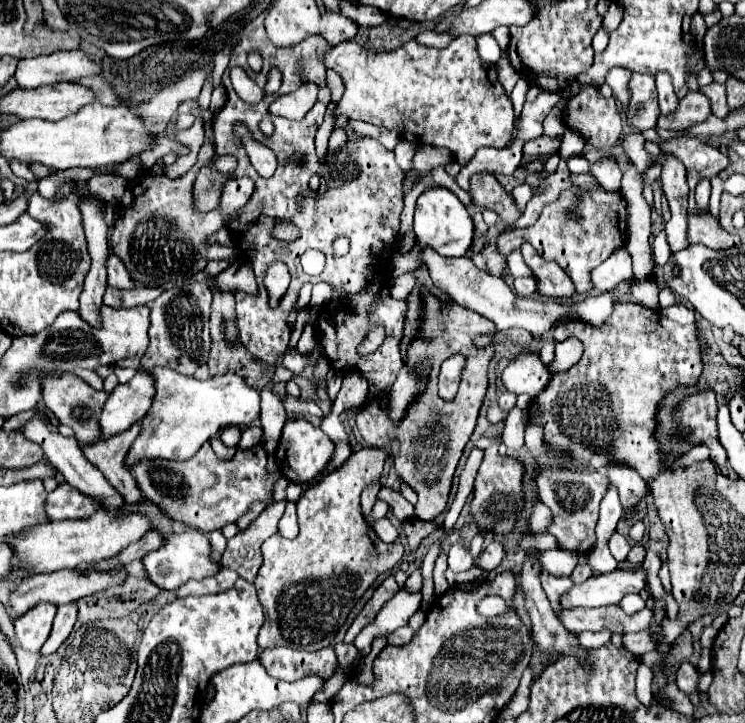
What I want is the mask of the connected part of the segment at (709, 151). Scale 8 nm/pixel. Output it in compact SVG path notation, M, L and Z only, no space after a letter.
M655 129L643 131L643 137L659 143L663 149L667 147L667 151L675 151L675 157L687 169L687 181L693 183L693 189L699 179L703 179L703 177L711 179L713 175L719 175L729 165L727 153L721 153L717 147L713 147L697 137L685 135L685 137L661 143Z

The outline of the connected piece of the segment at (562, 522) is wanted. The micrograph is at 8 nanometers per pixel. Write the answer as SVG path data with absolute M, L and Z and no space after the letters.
M529 437L525 441L533 457L533 467L537 471L537 487L541 493L543 503L551 509L553 521L549 525L549 533L557 539L559 549L575 551L575 553L589 553L595 547L595 525L599 519L599 505L609 487L607 475L601 473L579 473L573 469L563 469L557 461L549 461L543 441L537 437Z

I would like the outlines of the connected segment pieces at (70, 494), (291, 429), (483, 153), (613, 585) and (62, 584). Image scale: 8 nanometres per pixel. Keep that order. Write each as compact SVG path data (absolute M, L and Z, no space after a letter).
M61 483L45 499L45 515L49 517L49 521L87 519L97 513L97 509L99 505L93 505L89 497L83 497L83 493L77 493L77 489L67 483Z
M289 421L283 427L279 447L275 451L275 459L277 459L281 473L285 473L285 477L289 481L309 483L309 481L313 481L313 477L317 477L325 469L325 465L331 459L333 449L335 449L333 441L319 427L311 425L309 421Z
M515 137L507 147L503 149L479 149L473 159L461 167L461 171L457 173L455 181L463 191L469 191L469 179L473 173L479 171L489 171L489 173L497 173L497 175L511 175L515 171L515 167L519 167L521 157L523 157L523 137Z
M615 569L609 575L601 575L595 579L587 579L581 585L573 585L563 597L563 609L575 607L601 607L601 605L617 605L625 595L639 593L645 585L645 569L637 571L621 571Z
M117 567L109 573L87 573L87 575L81 575L79 571L69 571L69 569L53 571L53 573L39 573L37 577L27 577L25 581L21 581L21 585L17 585L17 589L9 595L9 615L11 615L11 619L17 619L17 617L25 615L29 609L37 607L39 603L65 605L65 603L77 601L85 595L103 591L103 589L113 587L113 585L119 585L119 583L123 583L123 579L125 579L123 567Z

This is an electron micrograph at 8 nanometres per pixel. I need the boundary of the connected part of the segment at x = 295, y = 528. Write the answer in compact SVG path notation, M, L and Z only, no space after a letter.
M287 501L287 511L279 521L279 535L283 535L285 539L293 539L299 533L299 525L297 525L297 513L295 513L295 503Z

